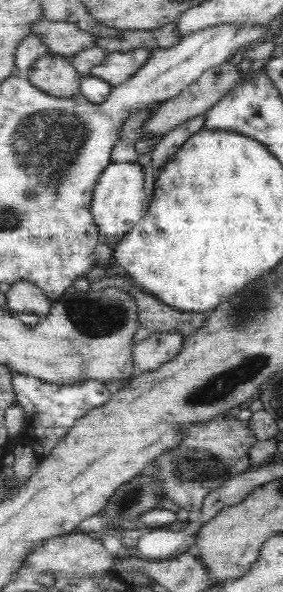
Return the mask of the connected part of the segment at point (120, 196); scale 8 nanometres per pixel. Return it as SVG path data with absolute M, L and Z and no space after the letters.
M111 162L104 168L104 172L94 186L90 204L90 212L101 234L106 234L110 238L122 238L134 228L135 224L138 224L146 214L149 204L144 191L146 180L143 166L135 162Z

